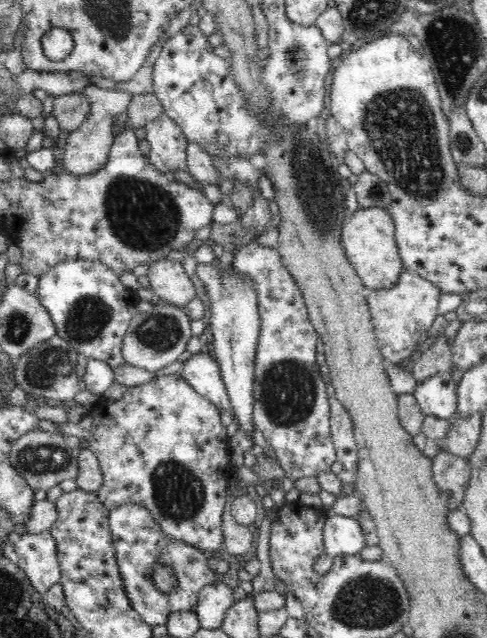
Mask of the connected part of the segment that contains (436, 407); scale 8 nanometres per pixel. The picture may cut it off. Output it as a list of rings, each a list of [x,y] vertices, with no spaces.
[[[439,372],[424,382],[418,383],[412,395],[416,397],[424,416],[434,415],[441,419],[449,419],[458,410],[458,385],[452,379],[452,374]]]

